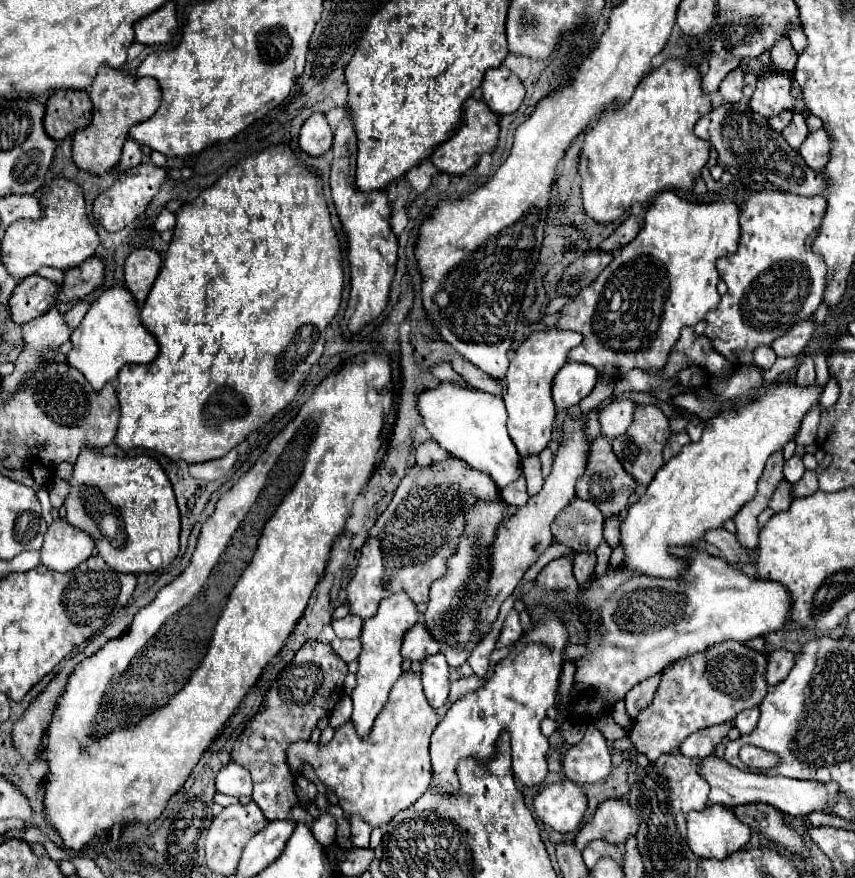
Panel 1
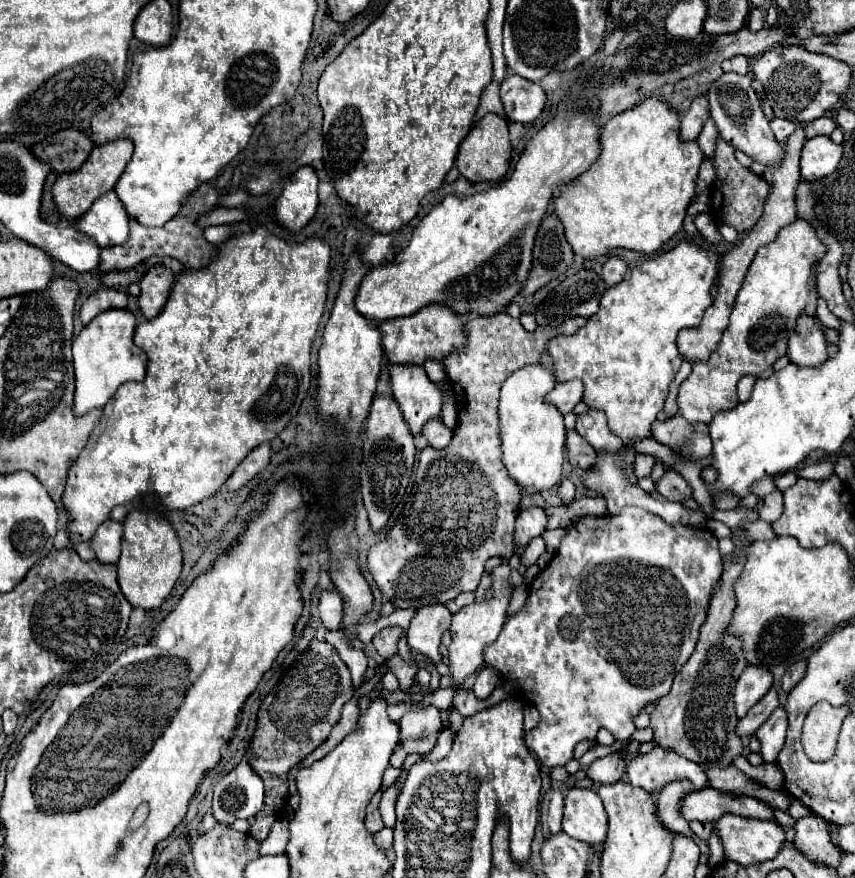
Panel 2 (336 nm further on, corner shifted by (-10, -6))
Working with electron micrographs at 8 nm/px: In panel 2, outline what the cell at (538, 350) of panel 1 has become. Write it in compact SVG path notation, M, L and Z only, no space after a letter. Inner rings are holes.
M542 363L522 367L512 373L500 393L500 437L502 437L502 461L512 473L512 479L526 487L528 493L552 489L560 483L562 461L566 451L566 427L562 413L546 403L544 397L556 387L554 367Z

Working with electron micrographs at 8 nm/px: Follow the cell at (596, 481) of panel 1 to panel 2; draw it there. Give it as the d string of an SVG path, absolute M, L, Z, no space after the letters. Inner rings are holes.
M568 431L566 433L566 449L568 449L568 459L570 459L570 463L574 467L580 467L584 471L594 467L596 451L576 431Z

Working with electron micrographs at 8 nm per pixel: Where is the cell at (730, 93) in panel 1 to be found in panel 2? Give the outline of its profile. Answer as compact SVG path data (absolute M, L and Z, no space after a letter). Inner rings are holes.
M746 57L728 59L728 63L724 63L724 73L738 73L738 75L746 75L746 73L748 73L748 59L746 59Z

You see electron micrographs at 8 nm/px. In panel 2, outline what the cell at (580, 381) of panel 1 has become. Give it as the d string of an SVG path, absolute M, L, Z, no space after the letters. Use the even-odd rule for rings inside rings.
M572 379L566 383L558 383L558 387L554 387L550 391L550 395L546 395L546 401L552 401L558 411L562 415L570 413L584 397L584 383L580 379Z

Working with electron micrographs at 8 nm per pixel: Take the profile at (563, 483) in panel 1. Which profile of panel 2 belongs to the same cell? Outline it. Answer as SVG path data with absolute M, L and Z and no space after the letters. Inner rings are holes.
M510 565L494 567L490 571L492 597L474 601L472 605L466 605L456 615L452 615L452 627L450 627L452 645L448 647L448 659L450 659L452 677L456 683L462 683L468 675L476 673L484 665L484 649L498 639L498 635L504 627L506 609L508 609L508 603L510 603L512 593L514 593L514 585L510 581L510 571L512 571Z

